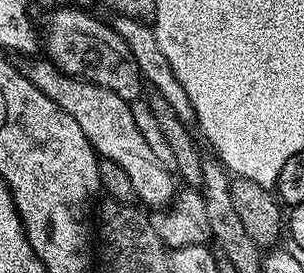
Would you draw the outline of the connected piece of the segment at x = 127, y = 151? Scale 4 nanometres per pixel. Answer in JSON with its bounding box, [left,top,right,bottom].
[26,60,178,208]

